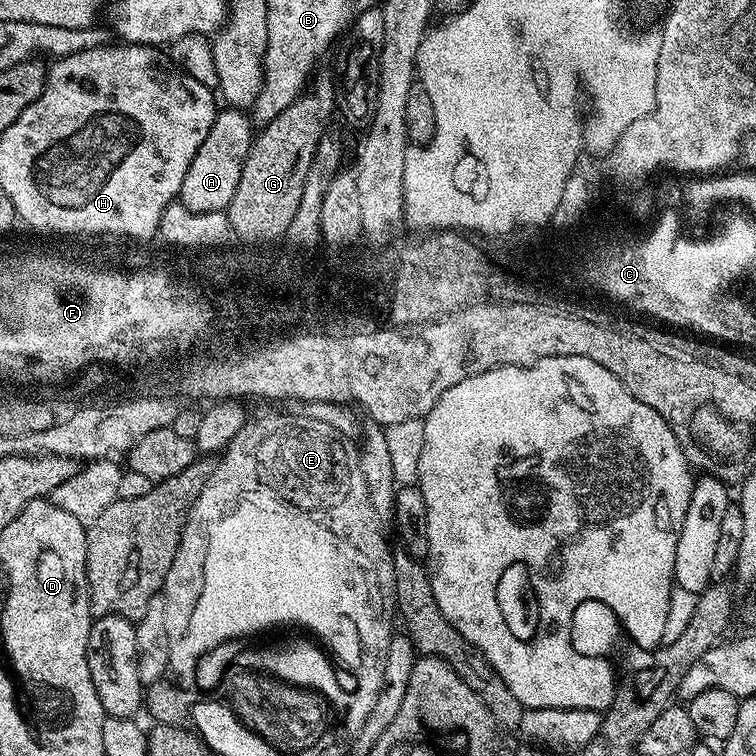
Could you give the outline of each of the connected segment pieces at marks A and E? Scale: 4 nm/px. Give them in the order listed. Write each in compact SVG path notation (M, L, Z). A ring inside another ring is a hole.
M231 106L217 111L214 126L210 126L210 134L206 134L202 146L198 146L198 154L194 154L190 170L186 170L186 178L182 178L179 203L191 212L223 213L234 198L234 190L237 189L253 139L254 124L247 111Z
M303 414L264 416L261 420L249 419L223 450L219 457L221 460L215 461L206 486L202 486L202 494L198 494L194 506L188 511L188 521L184 523L178 550L170 562L170 570L166 574L162 589L166 606L166 638L170 641L168 672L171 679L181 688L196 688L195 667L207 651L228 640L239 640L242 636L260 632L267 624L278 624L279 620L284 620L289 626L295 626L300 630L316 628L316 632L320 632L320 636L324 636L324 640L328 640L328 644L332 644L332 648L336 648L336 652L340 652L340 656L344 656L344 660L348 660L352 668L356 668L356 676L360 676L360 685L355 691L356 705L348 710L346 723L349 733L355 734L360 731L360 727L374 710L374 702L384 685L384 659L394 635L392 619L397 619L398 609L394 590L394 552L391 547L388 549L384 534L380 530L381 519L377 516L374 506L370 506L366 478L362 478L360 452L357 445L355 448L352 443L349 437L334 430L334 426L326 426L326 422L318 422Z

